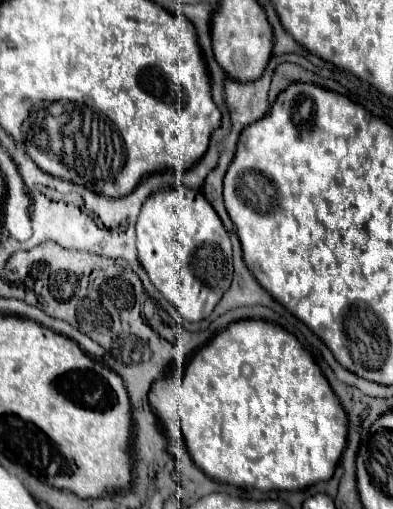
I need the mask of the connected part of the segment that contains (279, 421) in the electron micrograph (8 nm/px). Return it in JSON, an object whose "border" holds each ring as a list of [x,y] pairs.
{"border":[[[242,319],[242,321],[230,323],[208,345],[204,345],[204,349],[200,349],[196,353],[196,357],[190,359],[190,363],[186,365],[184,375],[178,381],[172,381],[168,377],[164,377],[158,383],[154,383],[154,387],[150,391],[150,403],[156,411],[156,415],[160,417],[160,421],[176,421],[178,423],[178,427],[184,433],[184,441],[186,441],[186,449],[188,449],[190,457],[194,459],[194,463],[200,469],[204,469],[204,473],[208,477],[212,477],[216,481],[222,481],[222,483],[228,483],[228,485],[254,487],[254,489],[260,489],[260,491],[270,491],[270,489],[296,491],[296,489],[310,487],[318,481],[328,481],[332,477],[340,457],[342,457],[342,451],[344,451],[346,439],[348,439],[348,429],[350,429],[346,413],[342,411],[342,401],[338,399],[338,395],[334,395],[330,383],[326,381],[324,373],[320,371],[320,367],[316,365],[311,354],[302,347],[302,343],[292,333],[284,331],[280,325],[274,325],[274,323],[262,321],[262,319]]]}

